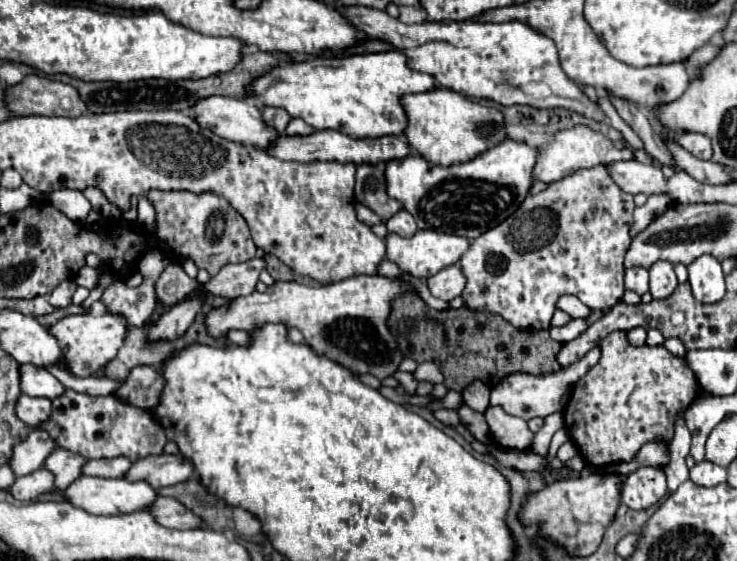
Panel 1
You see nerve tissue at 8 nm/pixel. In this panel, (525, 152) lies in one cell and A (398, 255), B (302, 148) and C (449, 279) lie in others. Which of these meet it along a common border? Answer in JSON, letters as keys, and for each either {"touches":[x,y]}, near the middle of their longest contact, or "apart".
{"A":{"touches":[446,233]},"B":{"touches":[398,158]},"C":"apart"}

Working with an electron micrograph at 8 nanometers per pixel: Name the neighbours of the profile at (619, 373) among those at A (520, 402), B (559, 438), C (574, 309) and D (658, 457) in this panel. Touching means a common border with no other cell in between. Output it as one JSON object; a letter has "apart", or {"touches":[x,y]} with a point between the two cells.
{"A":{"touches":[591,368]},"B":{"touches":[568,432]},"C":"apart","D":{"touches":[637,451]}}

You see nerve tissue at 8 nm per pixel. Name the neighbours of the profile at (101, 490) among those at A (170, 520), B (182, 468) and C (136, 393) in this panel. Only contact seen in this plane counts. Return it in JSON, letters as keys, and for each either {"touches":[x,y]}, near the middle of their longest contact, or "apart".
{"A":{"touches":[153,503]},"B":{"touches":[141,480]},"C":"apart"}

